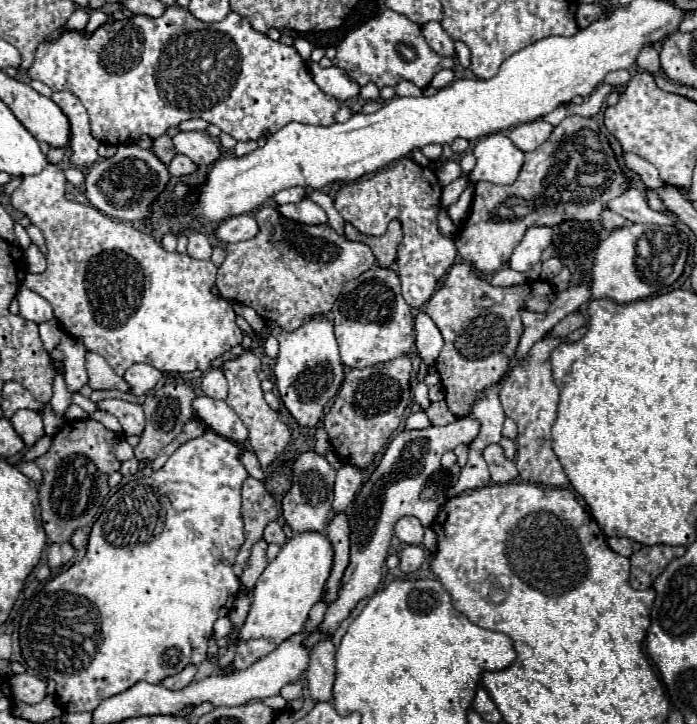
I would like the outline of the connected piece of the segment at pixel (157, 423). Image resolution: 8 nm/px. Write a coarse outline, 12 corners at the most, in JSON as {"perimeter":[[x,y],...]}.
{"perimeter":[[168,382],[142,404],[146,428],[136,446],[140,462],[200,420],[196,392]]}

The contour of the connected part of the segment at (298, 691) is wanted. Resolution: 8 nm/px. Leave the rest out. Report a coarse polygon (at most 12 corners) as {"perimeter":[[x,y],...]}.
{"perimeter":[[302,680],[286,684],[280,696],[288,702],[302,696]]}

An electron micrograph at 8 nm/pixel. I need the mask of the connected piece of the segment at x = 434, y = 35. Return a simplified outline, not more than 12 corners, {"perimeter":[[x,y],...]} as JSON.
{"perimeter":[[428,22],[424,38],[440,54],[456,58],[454,40],[440,22]]}

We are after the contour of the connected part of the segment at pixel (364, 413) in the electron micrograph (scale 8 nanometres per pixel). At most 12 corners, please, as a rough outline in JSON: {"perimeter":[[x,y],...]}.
{"perimeter":[[410,358],[350,370],[324,430],[366,468],[410,402]]}

